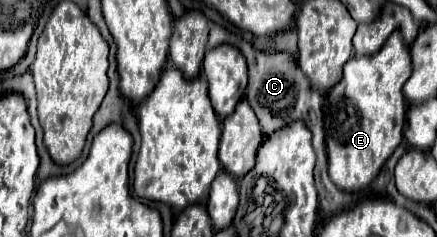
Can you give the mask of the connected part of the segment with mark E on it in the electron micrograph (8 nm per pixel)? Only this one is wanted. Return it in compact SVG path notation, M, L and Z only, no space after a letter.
M399 29L389 35L387 43L373 55L353 55L345 67L341 81L327 93L327 101L323 105L325 111L325 145L329 155L329 177L343 191L359 191L365 189L379 173L383 163L395 151L395 147L403 139L407 99L403 95L403 83L411 75L411 53Z

